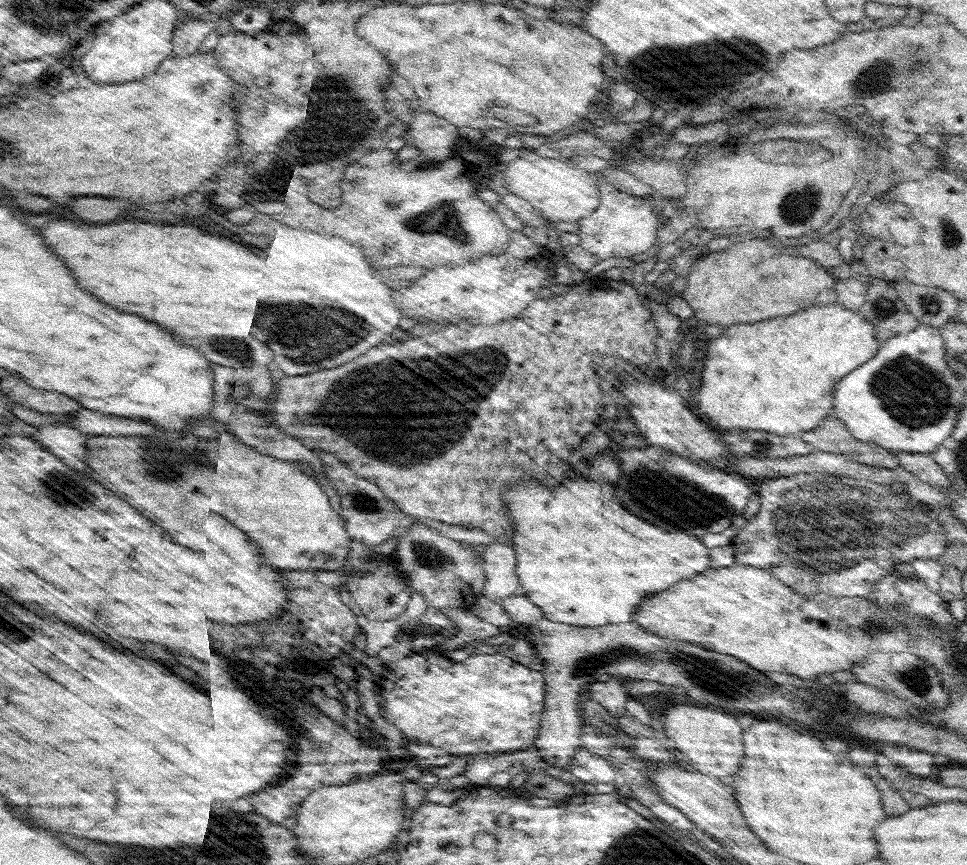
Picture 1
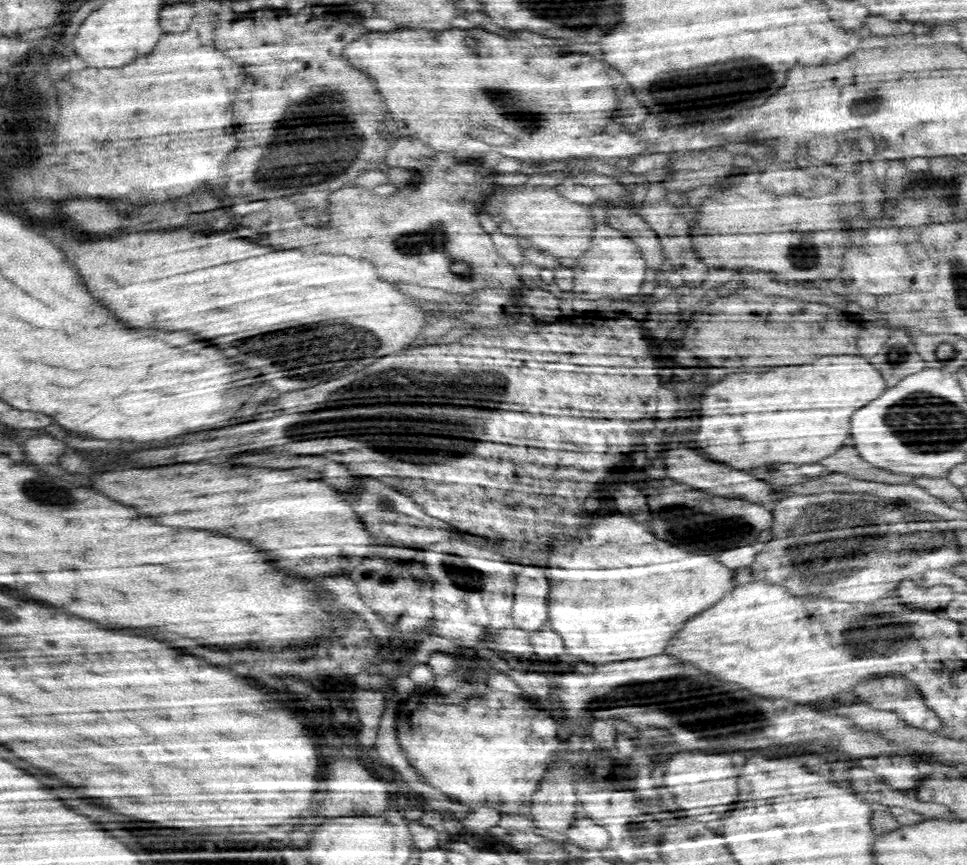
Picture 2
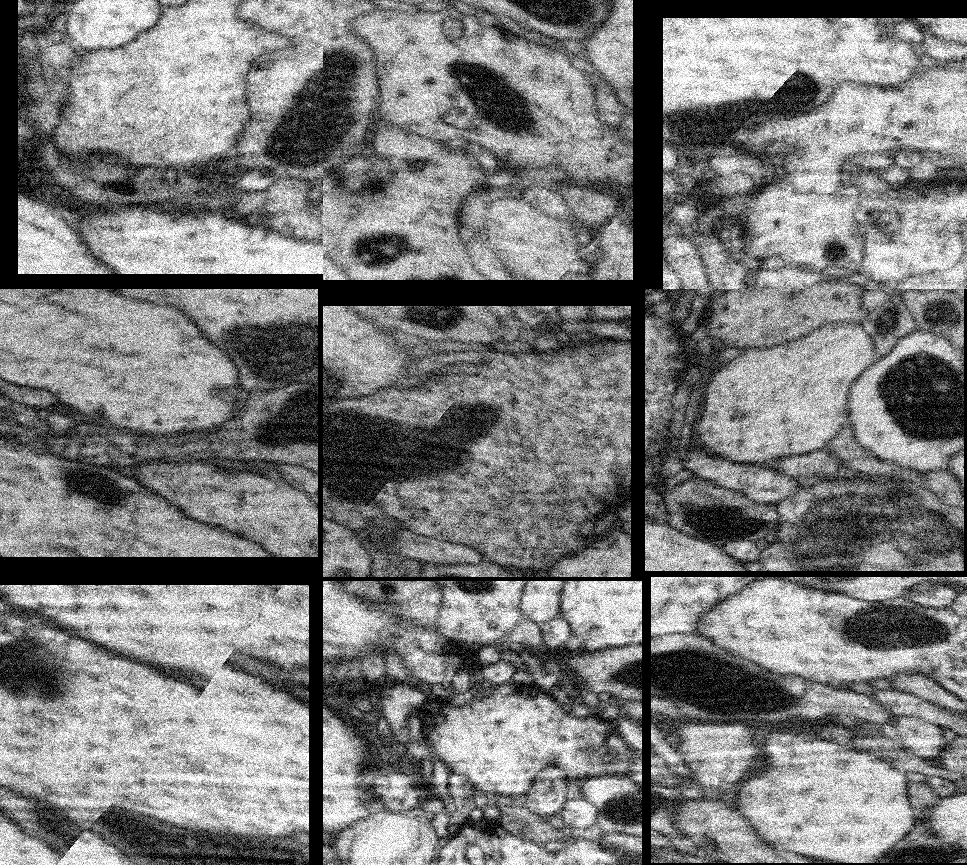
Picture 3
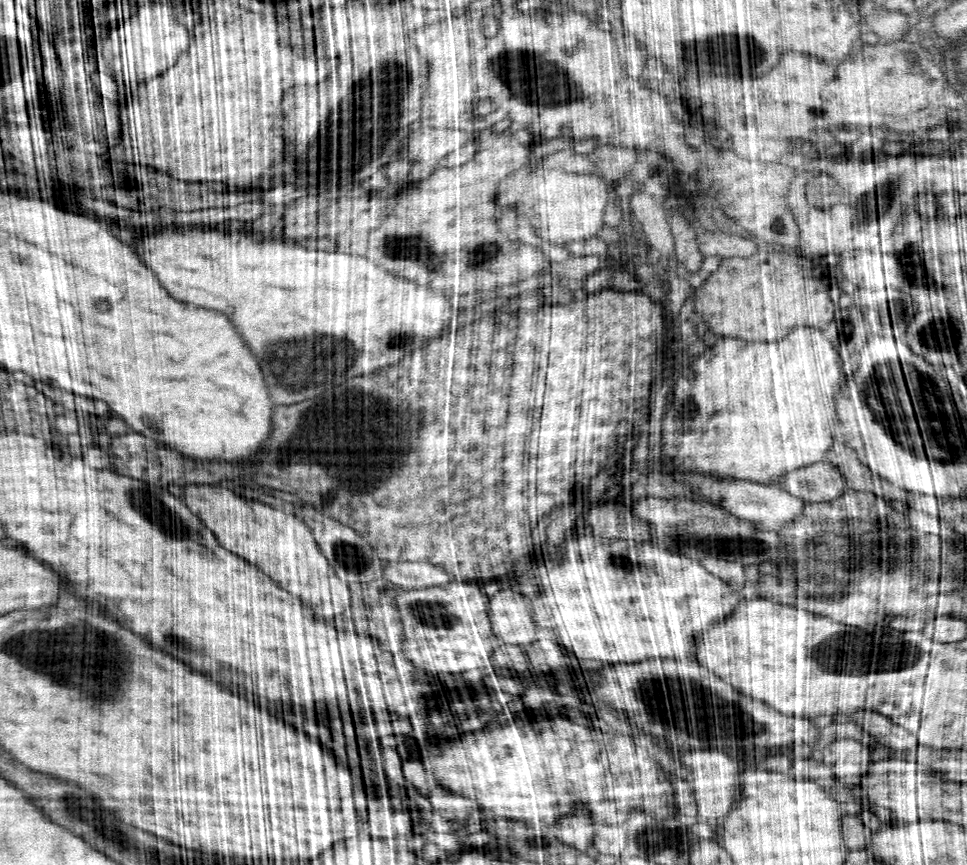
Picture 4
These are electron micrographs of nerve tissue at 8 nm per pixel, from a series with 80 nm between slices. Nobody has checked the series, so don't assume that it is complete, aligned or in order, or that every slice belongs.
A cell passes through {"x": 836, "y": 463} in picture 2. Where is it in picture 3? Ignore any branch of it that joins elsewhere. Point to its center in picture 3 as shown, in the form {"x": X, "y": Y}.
{"x": 843, "y": 448}

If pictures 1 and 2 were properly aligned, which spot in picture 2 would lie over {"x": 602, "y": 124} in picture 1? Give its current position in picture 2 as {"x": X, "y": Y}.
{"x": 600, "y": 148}

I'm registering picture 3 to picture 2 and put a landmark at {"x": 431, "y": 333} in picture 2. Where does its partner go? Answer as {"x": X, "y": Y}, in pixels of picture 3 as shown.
{"x": 391, "y": 376}

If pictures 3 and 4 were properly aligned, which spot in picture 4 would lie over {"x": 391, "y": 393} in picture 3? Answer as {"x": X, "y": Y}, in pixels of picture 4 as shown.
{"x": 397, "y": 356}

